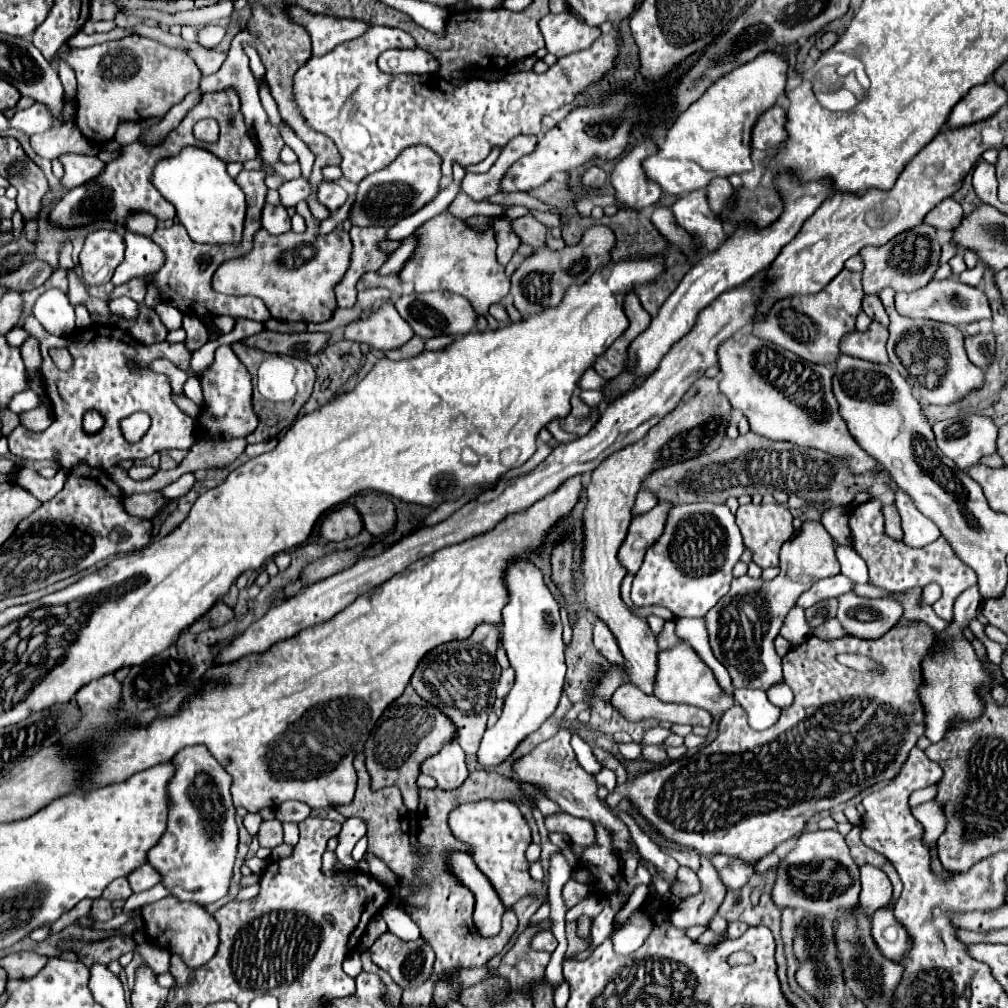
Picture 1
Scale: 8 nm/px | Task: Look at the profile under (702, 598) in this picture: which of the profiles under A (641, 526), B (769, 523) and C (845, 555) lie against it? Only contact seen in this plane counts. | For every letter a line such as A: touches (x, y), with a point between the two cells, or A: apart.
A: touches (655, 541)
B: touches (739, 531)
C: apart

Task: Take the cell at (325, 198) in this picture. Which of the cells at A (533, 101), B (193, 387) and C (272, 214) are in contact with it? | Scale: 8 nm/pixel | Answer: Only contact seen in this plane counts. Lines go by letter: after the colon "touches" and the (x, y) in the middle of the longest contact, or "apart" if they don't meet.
A: touches (342, 188)
B: apart
C: apart

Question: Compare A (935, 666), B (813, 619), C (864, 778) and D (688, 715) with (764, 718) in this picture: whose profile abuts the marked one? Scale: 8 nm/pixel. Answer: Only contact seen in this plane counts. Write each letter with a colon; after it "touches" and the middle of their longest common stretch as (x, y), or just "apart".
A: apart
B: apart
C: touches (749, 723)
D: apart

